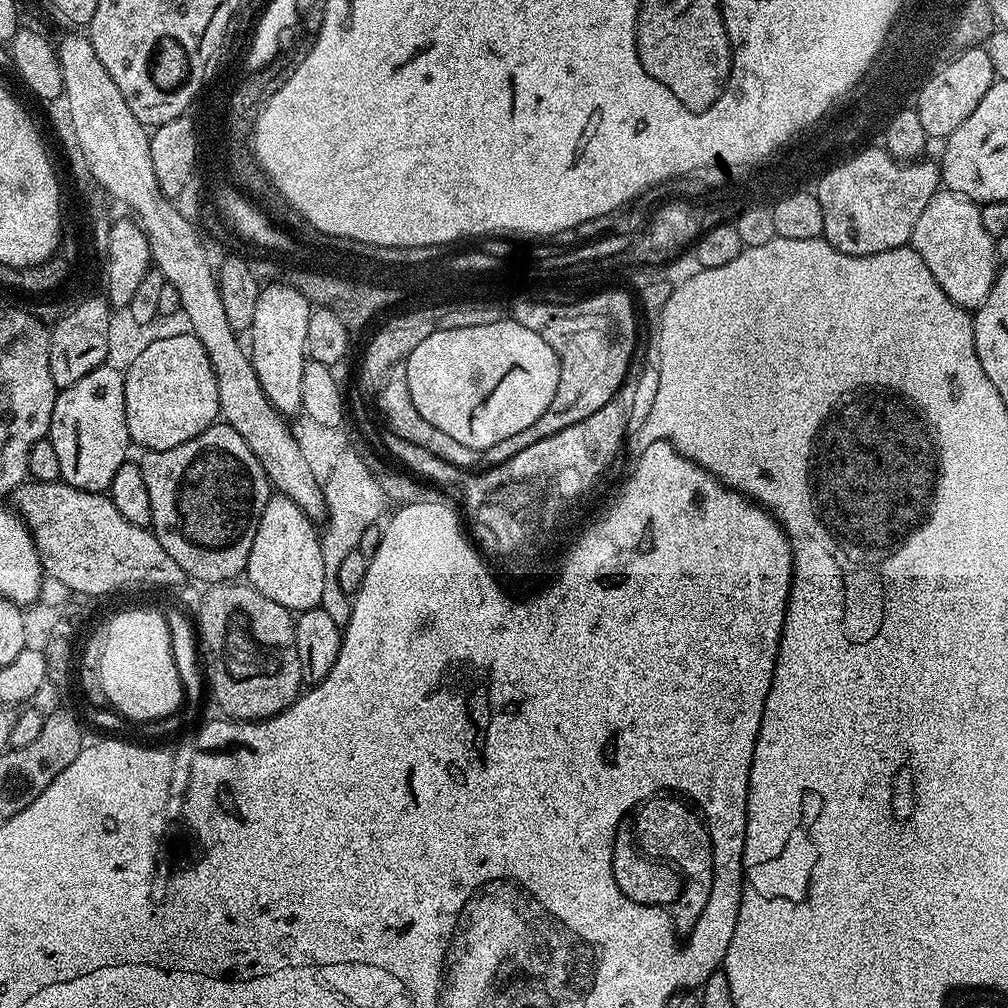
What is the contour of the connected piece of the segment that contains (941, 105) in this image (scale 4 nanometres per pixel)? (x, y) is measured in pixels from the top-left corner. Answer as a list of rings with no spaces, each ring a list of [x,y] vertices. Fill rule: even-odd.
[[[975,46],[965,48],[953,55],[936,73],[927,77],[928,81],[919,85],[915,93],[914,107],[918,118],[922,118],[922,130],[930,138],[946,138],[974,114],[974,106],[986,98],[986,90],[994,83],[994,73],[990,66],[990,54],[987,47]],[[925,82],[925,84],[924,84]],[[924,84],[924,85],[923,85]],[[920,90],[920,93],[918,93]]]

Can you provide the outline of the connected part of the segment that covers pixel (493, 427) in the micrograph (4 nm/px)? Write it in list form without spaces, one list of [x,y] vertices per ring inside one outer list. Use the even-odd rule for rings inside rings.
[[[501,318],[496,322],[490,322],[488,325],[439,330],[438,333],[430,334],[410,354],[409,360],[405,364],[404,377],[410,386],[410,398],[414,402],[414,410],[418,410],[418,414],[422,418],[426,418],[426,422],[430,422],[430,426],[442,430],[442,434],[446,434],[457,444],[472,448],[477,454],[480,454],[486,448],[494,446],[495,443],[503,442],[506,438],[521,433],[526,426],[531,426],[537,418],[546,412],[551,402],[554,401],[554,390],[558,390],[559,373],[560,367],[554,350],[550,350],[550,346],[546,346],[546,342],[542,342],[542,338],[538,338],[538,334],[534,334],[534,330],[526,330],[526,326],[522,326],[517,320]]]

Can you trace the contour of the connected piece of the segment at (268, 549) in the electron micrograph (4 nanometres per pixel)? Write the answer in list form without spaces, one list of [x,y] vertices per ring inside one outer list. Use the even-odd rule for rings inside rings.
[[[269,495],[250,546],[246,580],[293,614],[320,607],[323,558],[318,528],[289,496]]]

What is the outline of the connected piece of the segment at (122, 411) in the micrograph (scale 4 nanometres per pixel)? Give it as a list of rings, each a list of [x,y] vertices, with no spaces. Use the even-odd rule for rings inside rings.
[[[105,362],[90,370],[86,378],[59,389],[47,439],[52,441],[54,454],[58,454],[63,483],[83,492],[107,493],[120,467],[130,460],[124,372]]]

